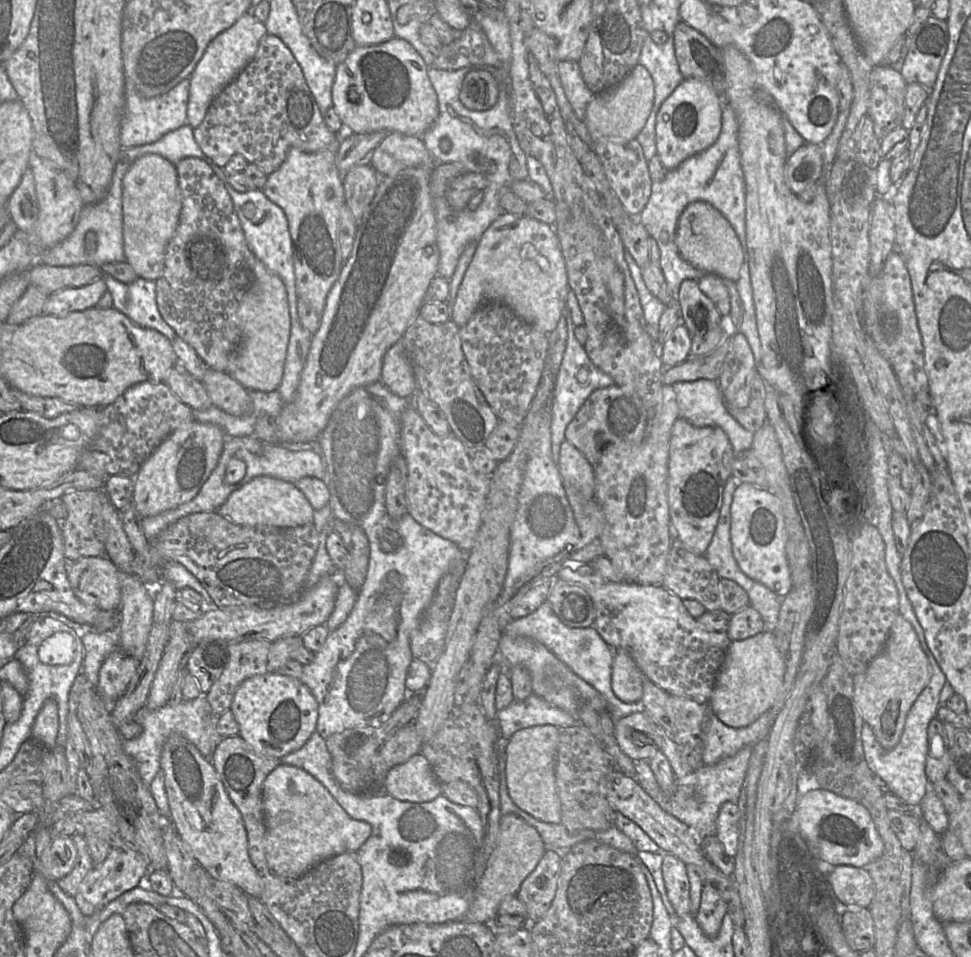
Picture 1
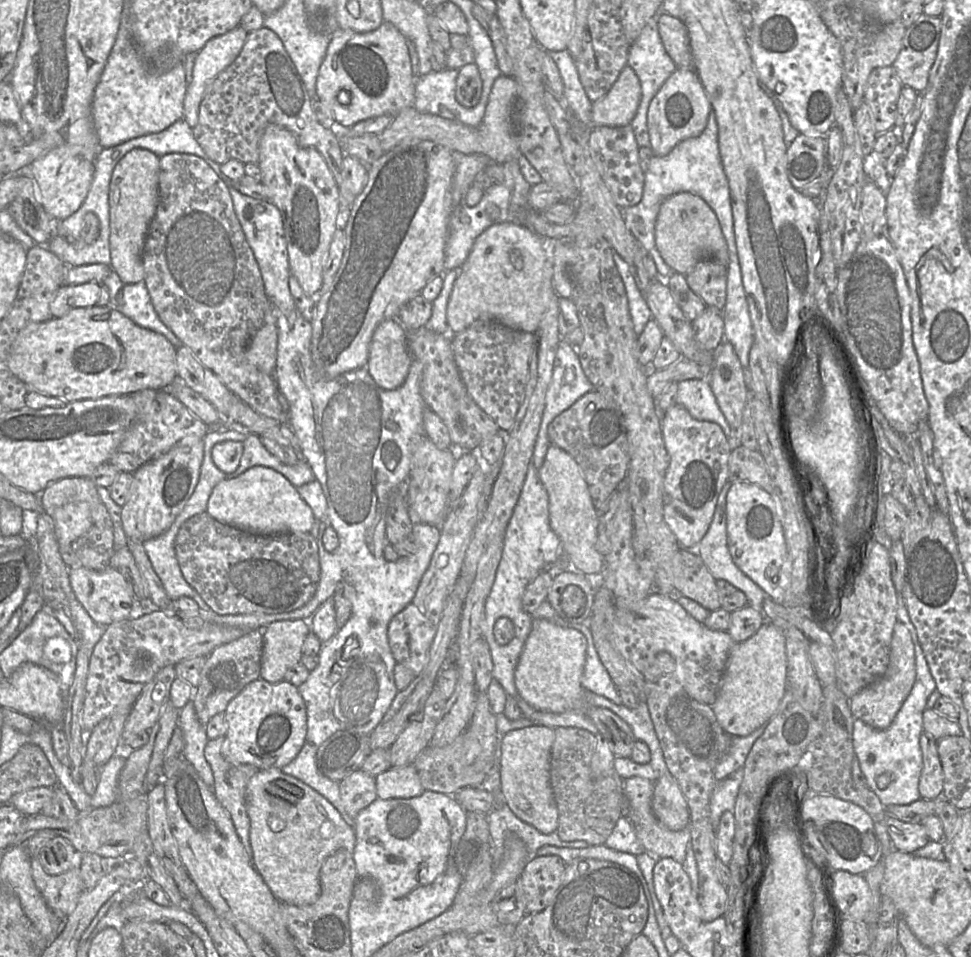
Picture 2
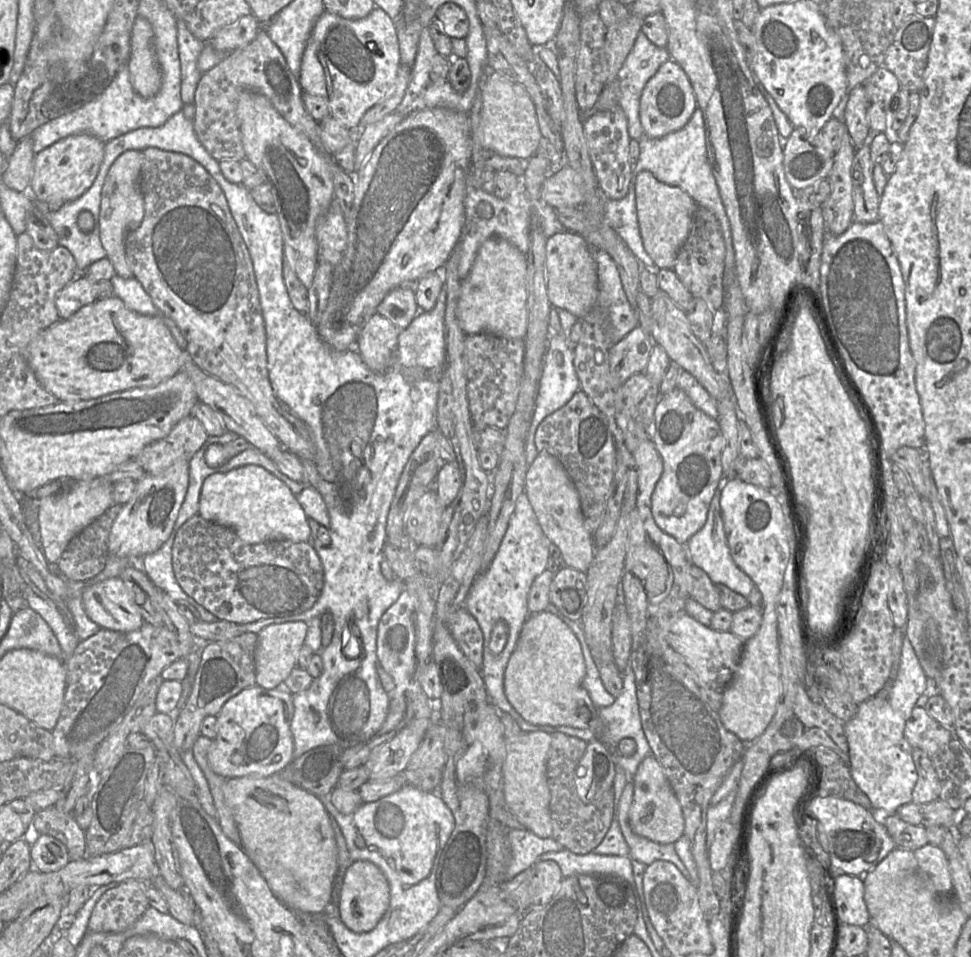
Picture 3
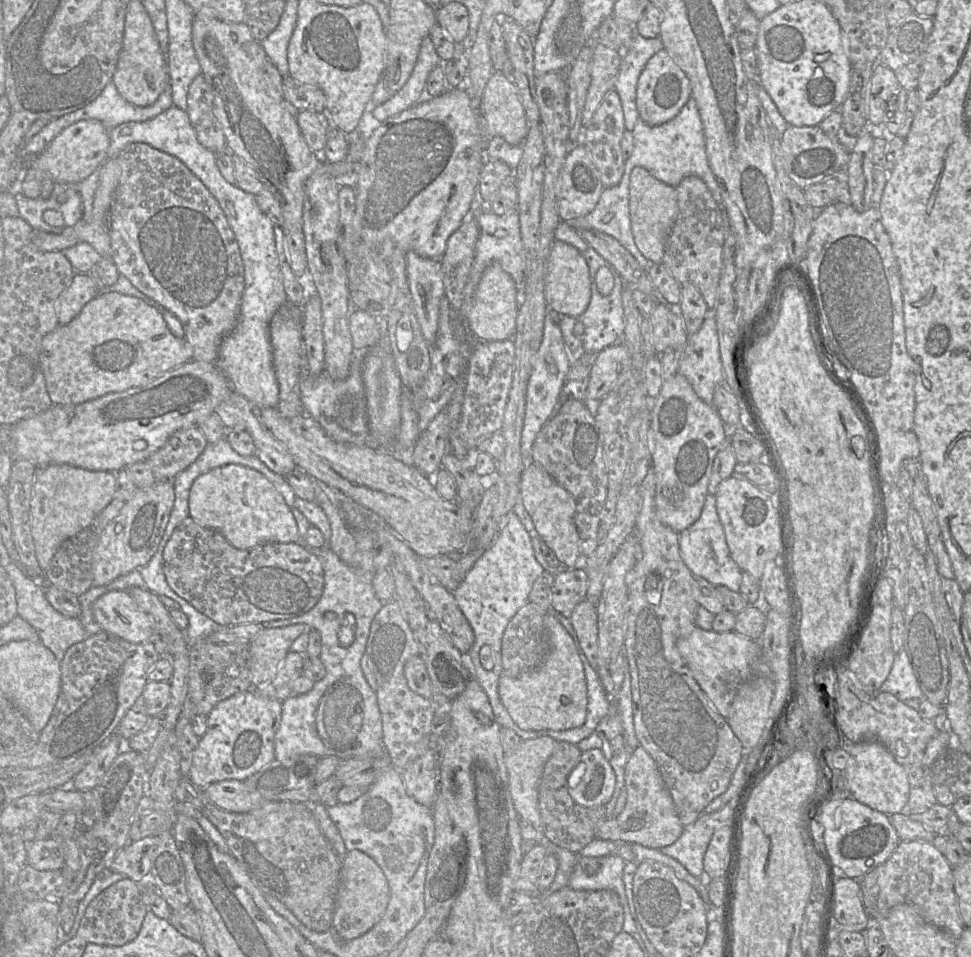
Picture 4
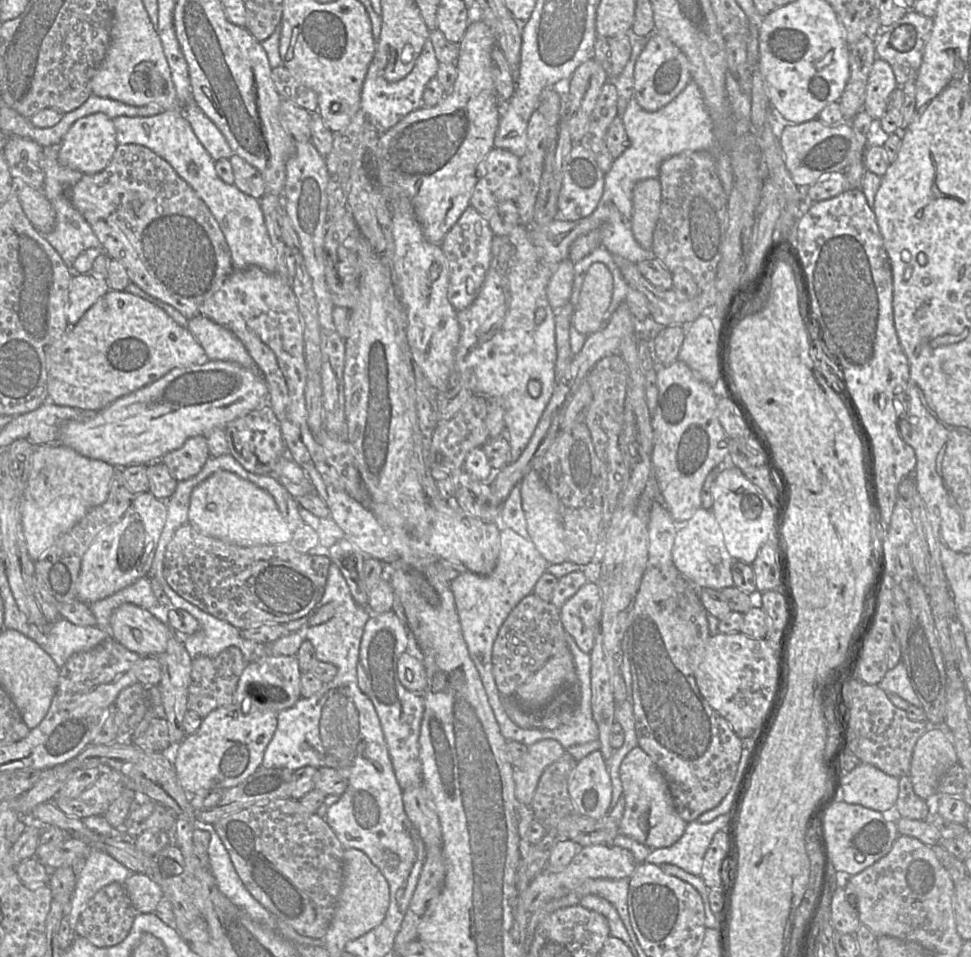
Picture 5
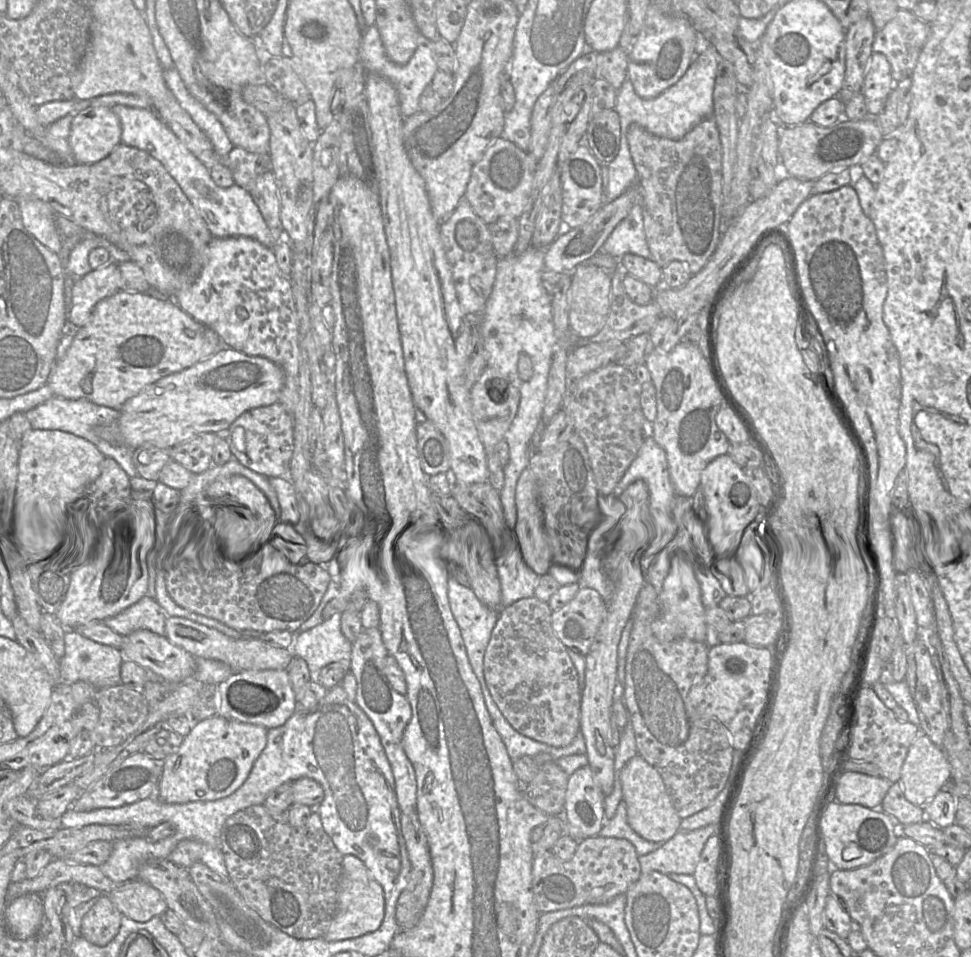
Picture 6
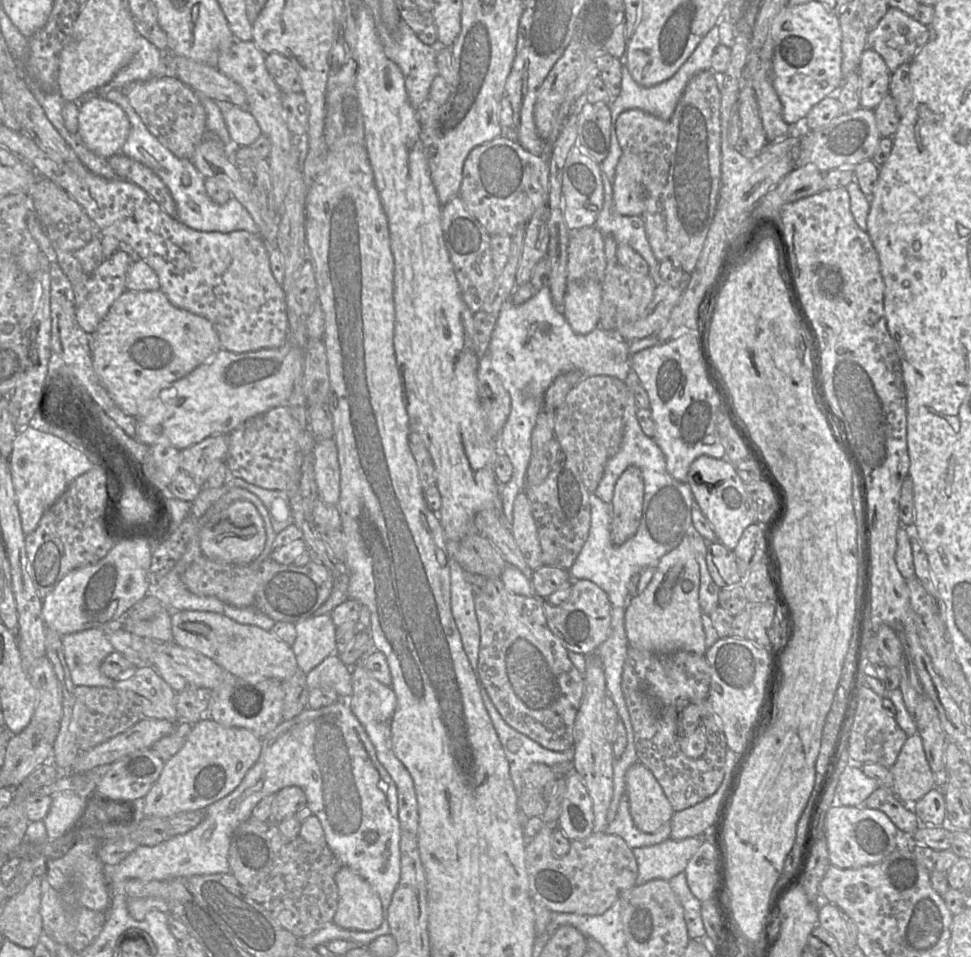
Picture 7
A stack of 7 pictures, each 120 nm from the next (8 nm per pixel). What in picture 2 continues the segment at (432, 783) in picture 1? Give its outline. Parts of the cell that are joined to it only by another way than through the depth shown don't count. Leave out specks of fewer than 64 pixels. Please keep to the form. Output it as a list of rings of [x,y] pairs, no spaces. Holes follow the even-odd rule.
[[[414,764],[390,768],[378,774],[375,782],[379,799],[409,799],[425,791]]]

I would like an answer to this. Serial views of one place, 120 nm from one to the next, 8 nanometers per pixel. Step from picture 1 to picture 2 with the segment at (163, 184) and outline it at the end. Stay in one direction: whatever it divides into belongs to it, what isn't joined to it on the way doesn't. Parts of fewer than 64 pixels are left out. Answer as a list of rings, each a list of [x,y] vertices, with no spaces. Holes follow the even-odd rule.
[[[149,150],[129,151],[115,166],[109,186],[111,269],[126,284],[144,280],[142,253],[158,205],[160,157]]]

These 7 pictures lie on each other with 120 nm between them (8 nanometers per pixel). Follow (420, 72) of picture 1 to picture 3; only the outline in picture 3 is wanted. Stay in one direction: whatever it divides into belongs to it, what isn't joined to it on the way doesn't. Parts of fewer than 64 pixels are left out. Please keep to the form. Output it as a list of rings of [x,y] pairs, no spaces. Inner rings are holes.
[[[374,7],[368,16],[349,20],[328,11],[317,19],[301,61],[298,82],[308,94],[327,100],[330,116],[349,130],[356,130],[364,114],[385,98],[394,85],[400,67],[397,24],[381,8]]]

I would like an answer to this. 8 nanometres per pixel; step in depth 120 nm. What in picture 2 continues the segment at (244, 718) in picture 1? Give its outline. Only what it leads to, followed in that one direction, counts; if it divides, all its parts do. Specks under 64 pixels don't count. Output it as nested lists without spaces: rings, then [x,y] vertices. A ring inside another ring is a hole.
[[[261,678],[247,684],[224,711],[227,732],[222,745],[223,757],[232,763],[250,764],[259,770],[281,769],[290,763],[306,742],[306,706],[299,690],[282,680],[269,683]]]

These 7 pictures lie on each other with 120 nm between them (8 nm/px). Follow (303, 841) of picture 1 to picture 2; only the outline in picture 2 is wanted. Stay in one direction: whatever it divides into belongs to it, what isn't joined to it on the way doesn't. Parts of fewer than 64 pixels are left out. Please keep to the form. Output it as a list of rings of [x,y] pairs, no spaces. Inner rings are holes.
[[[280,769],[259,770],[246,787],[247,813],[250,819],[251,863],[272,895],[281,903],[305,906],[315,903],[321,893],[320,869],[324,861],[338,851],[353,854],[356,834],[338,810],[321,794]]]

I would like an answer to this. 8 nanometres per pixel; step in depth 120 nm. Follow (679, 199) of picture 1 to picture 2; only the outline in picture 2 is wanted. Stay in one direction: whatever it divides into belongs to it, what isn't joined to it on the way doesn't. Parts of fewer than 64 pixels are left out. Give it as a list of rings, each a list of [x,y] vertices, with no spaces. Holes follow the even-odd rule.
[[[710,111],[707,125],[699,136],[680,142],[665,156],[654,155],[644,175],[641,201],[635,206],[621,208],[621,211],[626,227],[653,258],[657,268],[656,279],[669,279],[672,274],[676,273],[663,260],[655,243],[655,224],[660,206],[673,194],[689,192],[700,196],[715,212],[728,251],[731,252],[731,243],[735,241],[733,212],[729,183],[719,152],[718,126],[714,111]]]

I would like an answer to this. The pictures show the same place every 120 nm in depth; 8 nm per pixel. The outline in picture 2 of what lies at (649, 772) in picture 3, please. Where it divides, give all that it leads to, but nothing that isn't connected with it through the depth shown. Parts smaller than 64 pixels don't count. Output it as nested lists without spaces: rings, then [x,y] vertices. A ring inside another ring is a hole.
[[[665,774],[654,782],[651,808],[655,817],[670,830],[682,830],[689,823],[687,801],[671,774]]]

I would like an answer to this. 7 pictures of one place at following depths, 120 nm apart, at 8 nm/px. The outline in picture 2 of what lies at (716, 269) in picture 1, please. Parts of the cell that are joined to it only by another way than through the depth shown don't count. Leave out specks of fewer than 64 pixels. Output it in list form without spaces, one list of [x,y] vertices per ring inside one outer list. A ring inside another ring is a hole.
[[[673,194],[663,201],[655,224],[655,243],[661,257],[676,273],[686,275],[704,257],[728,264],[728,247],[712,208],[698,195]]]

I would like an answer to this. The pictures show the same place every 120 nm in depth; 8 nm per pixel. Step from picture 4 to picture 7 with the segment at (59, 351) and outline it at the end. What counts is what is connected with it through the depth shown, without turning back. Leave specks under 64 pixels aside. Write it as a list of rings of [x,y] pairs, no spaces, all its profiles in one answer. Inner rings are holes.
[[[160,289],[155,291],[126,290],[125,292],[123,292],[113,302],[106,316],[99,323],[97,329],[92,334],[90,334],[89,347],[92,355],[93,368],[99,380],[106,388],[114,402],[124,412],[135,417],[140,417],[145,413],[150,402],[157,397],[162,389],[188,375],[195,368],[212,358],[219,350],[222,349],[218,334],[209,320],[202,316],[174,306]]]

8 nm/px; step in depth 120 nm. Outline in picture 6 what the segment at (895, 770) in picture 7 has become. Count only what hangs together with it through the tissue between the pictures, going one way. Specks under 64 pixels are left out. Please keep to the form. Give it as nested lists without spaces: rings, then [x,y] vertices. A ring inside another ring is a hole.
[[[924,733],[909,747],[907,756],[901,768],[898,781],[905,798],[916,806],[925,806],[940,790],[946,788],[951,781],[951,767],[943,748],[936,746]]]

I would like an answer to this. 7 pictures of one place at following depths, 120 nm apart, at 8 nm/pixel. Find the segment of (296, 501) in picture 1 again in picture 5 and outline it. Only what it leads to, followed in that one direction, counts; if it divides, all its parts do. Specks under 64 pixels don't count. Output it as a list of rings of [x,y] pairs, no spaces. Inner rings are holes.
[[[226,470],[214,472],[192,490],[188,524],[202,535],[241,548],[290,543],[292,539],[292,532],[273,497]]]

